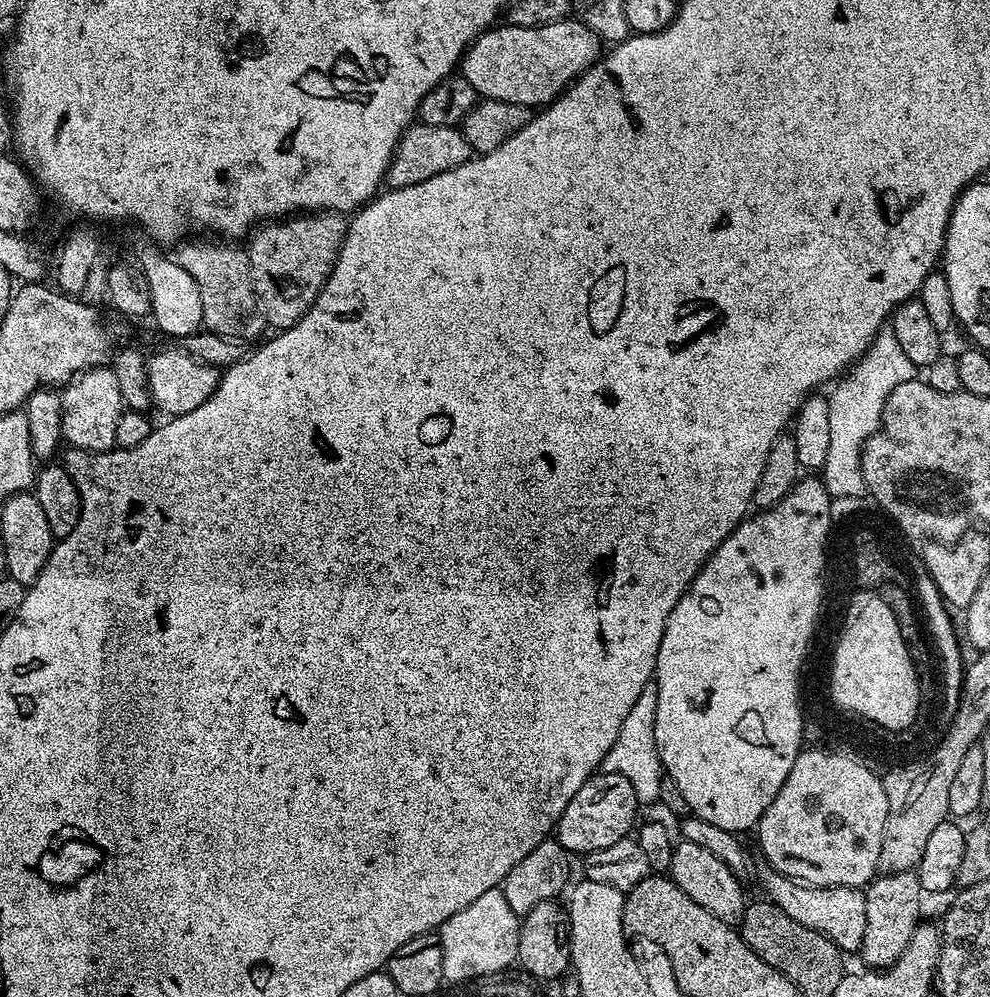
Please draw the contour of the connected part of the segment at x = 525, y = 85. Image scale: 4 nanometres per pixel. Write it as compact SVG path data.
M579 18L550 22L546 26L537 28L523 28L513 24L500 27L493 26L483 32L464 53L462 61L462 74L466 82L474 86L477 97L486 100L514 102L533 110L547 106L602 55L600 36L594 34L594 30L590 30L590 26L586 26Z

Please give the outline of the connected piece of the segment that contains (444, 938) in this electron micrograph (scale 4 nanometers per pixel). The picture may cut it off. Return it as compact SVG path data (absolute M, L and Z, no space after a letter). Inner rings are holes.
M500 888L486 890L486 894L470 902L466 910L458 910L458 914L454 914L438 929L445 981L493 976L510 969L508 967L515 965L518 960L521 923L521 917L510 910L510 902L506 902L506 894Z

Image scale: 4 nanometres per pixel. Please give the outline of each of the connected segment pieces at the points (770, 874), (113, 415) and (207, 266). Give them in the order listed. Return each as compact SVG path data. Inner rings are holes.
M764 866L760 872L760 884L764 887L763 895L772 901L778 910L790 914L794 922L802 922L802 926L810 926L810 930L818 930L830 942L840 947L841 953L859 953L862 946L862 934L866 934L866 898L858 888L834 886L823 888L813 884L801 884L776 871L771 866Z
M111 367L91 368L89 372L81 372L63 389L61 395L63 443L89 454L112 451L116 447L118 418L124 411L122 390L118 390L118 378L114 378Z
M188 238L175 249L174 259L178 266L182 266L194 278L198 286L203 327L231 340L255 341L265 335L264 315L254 294L247 251L243 247L235 248L232 244L235 243L220 238Z

